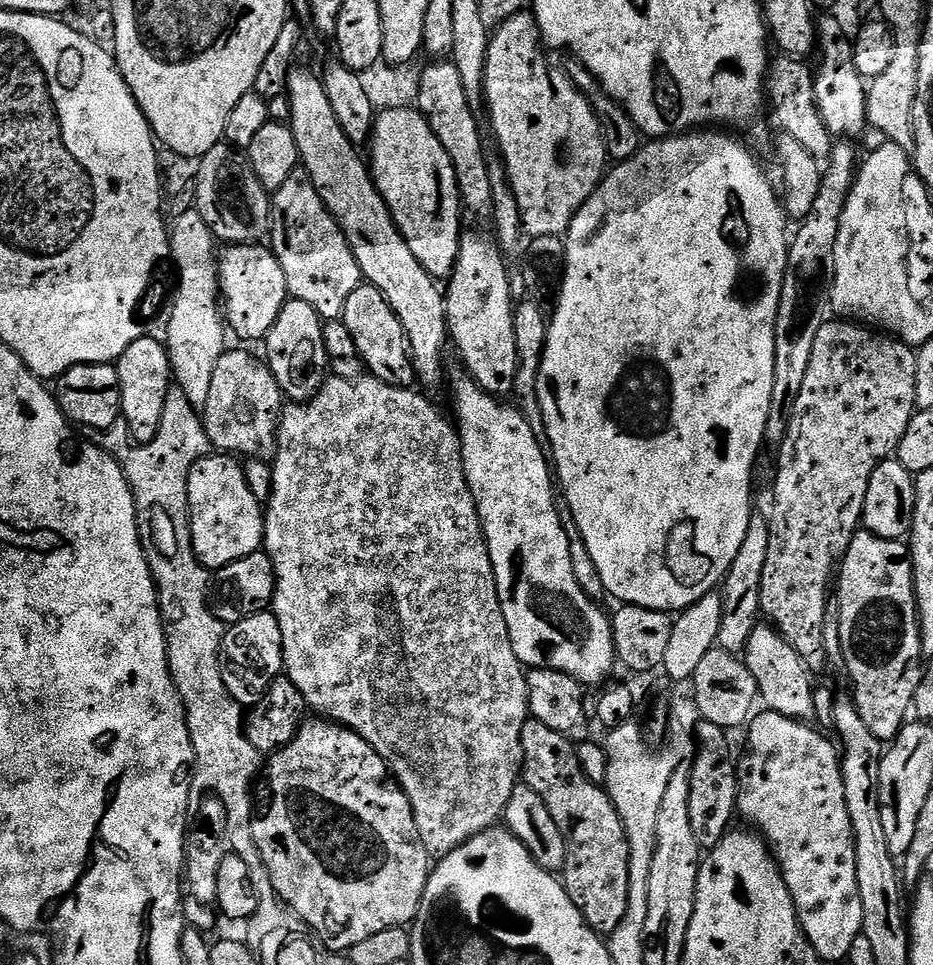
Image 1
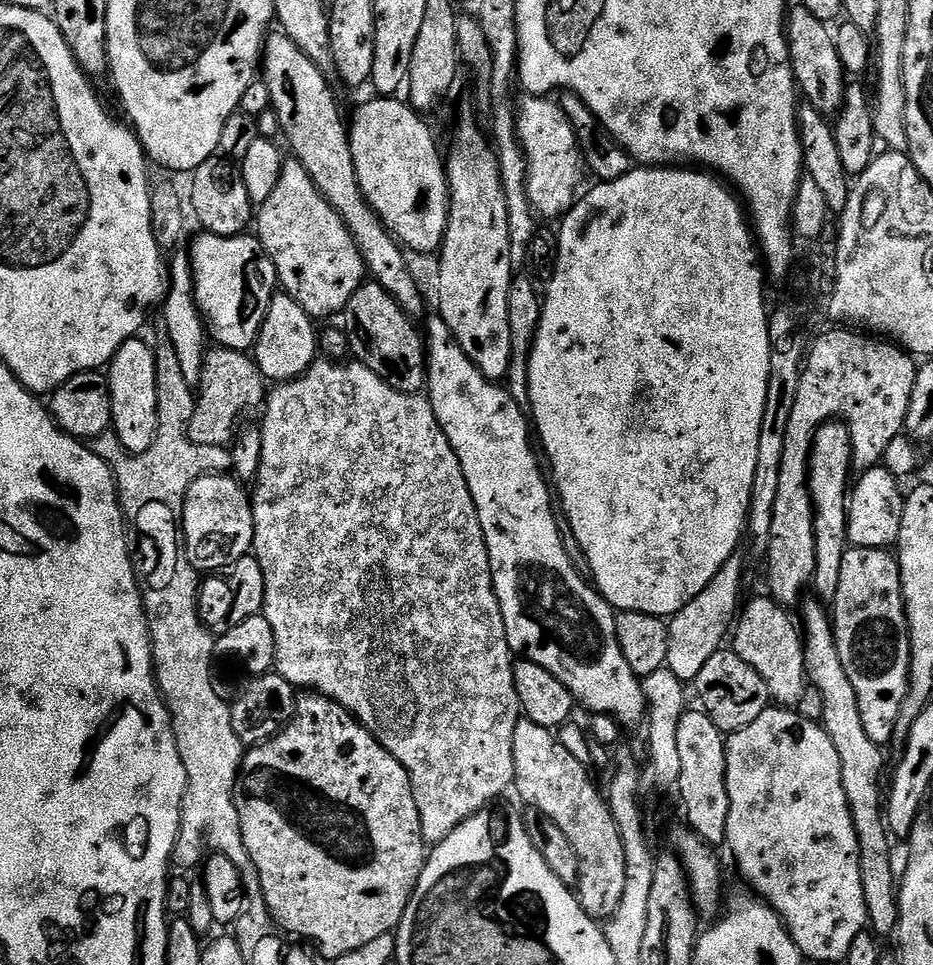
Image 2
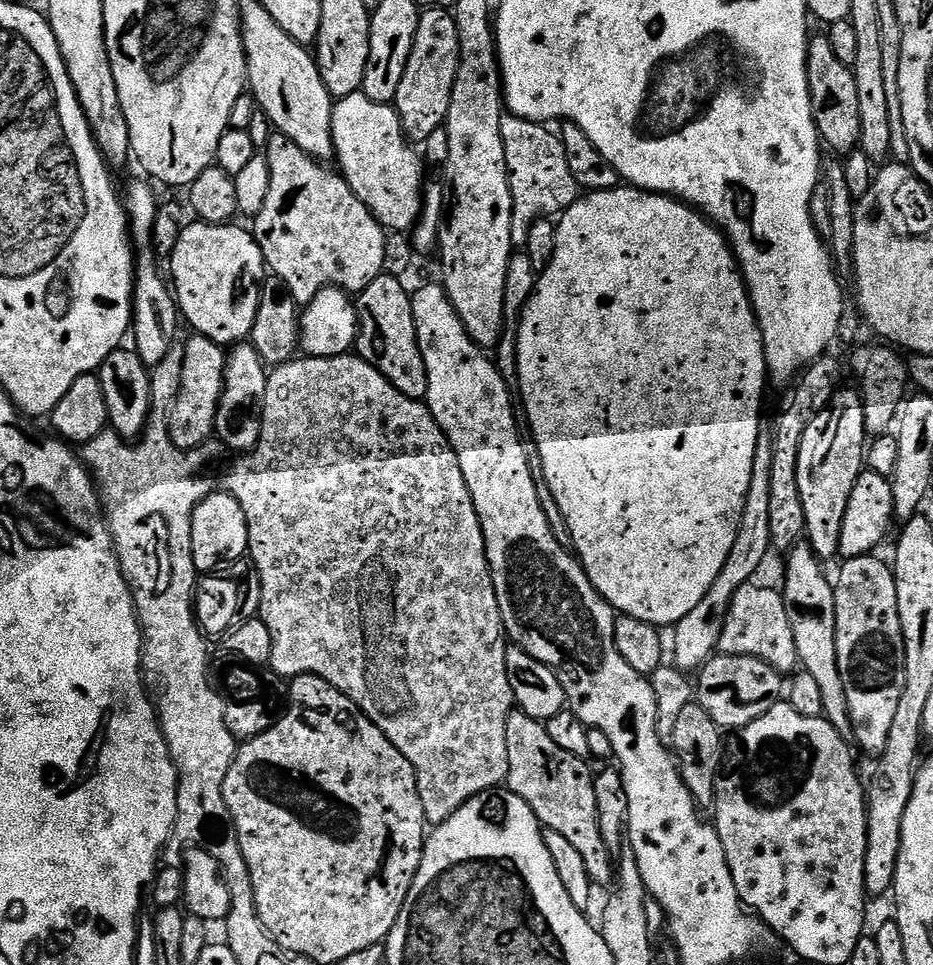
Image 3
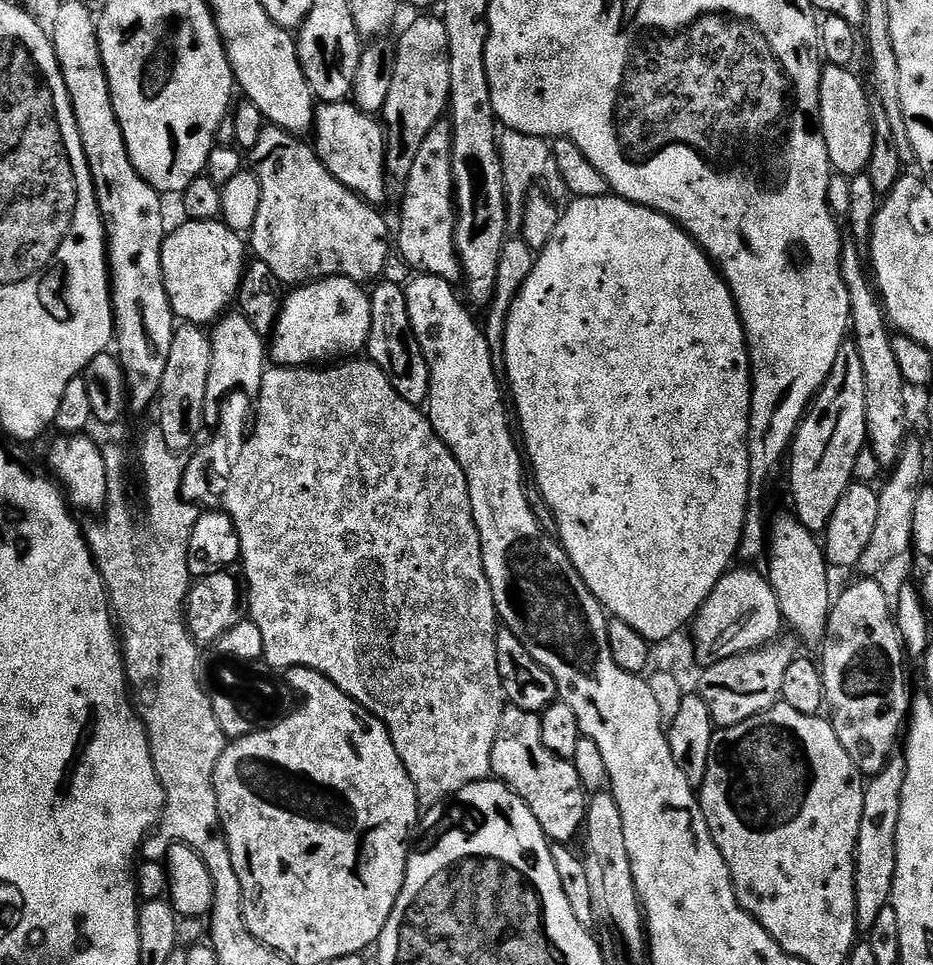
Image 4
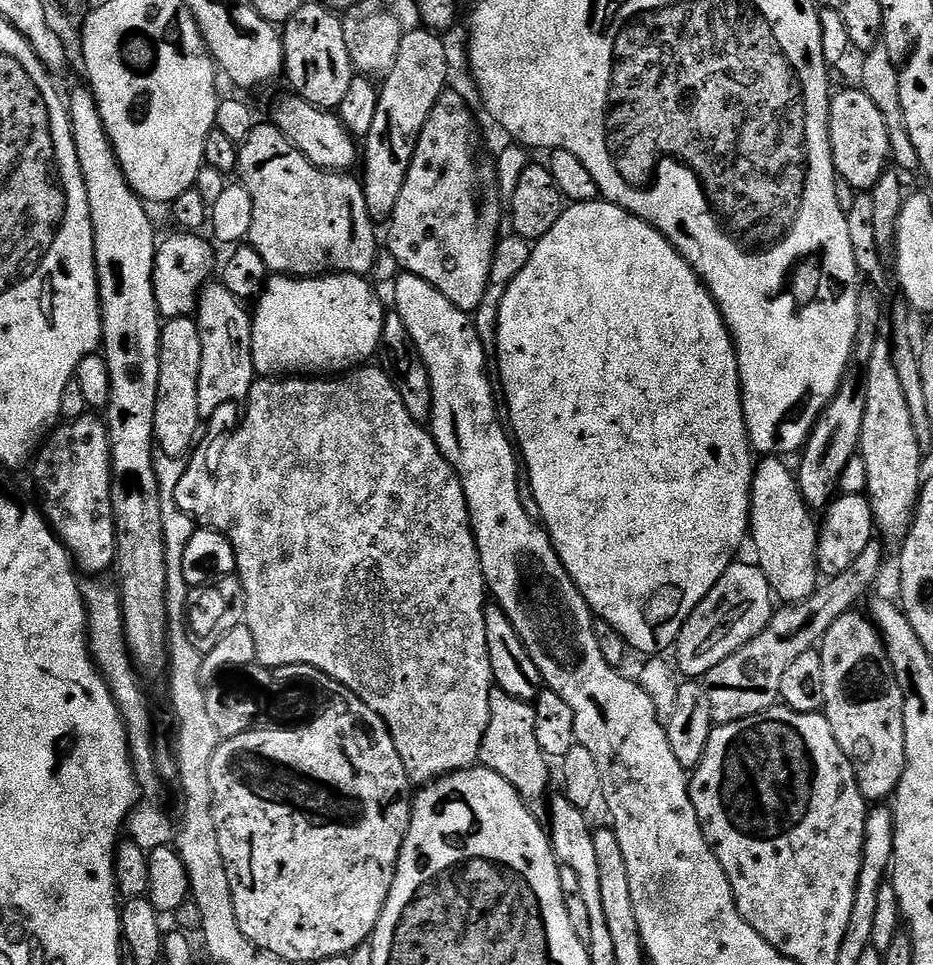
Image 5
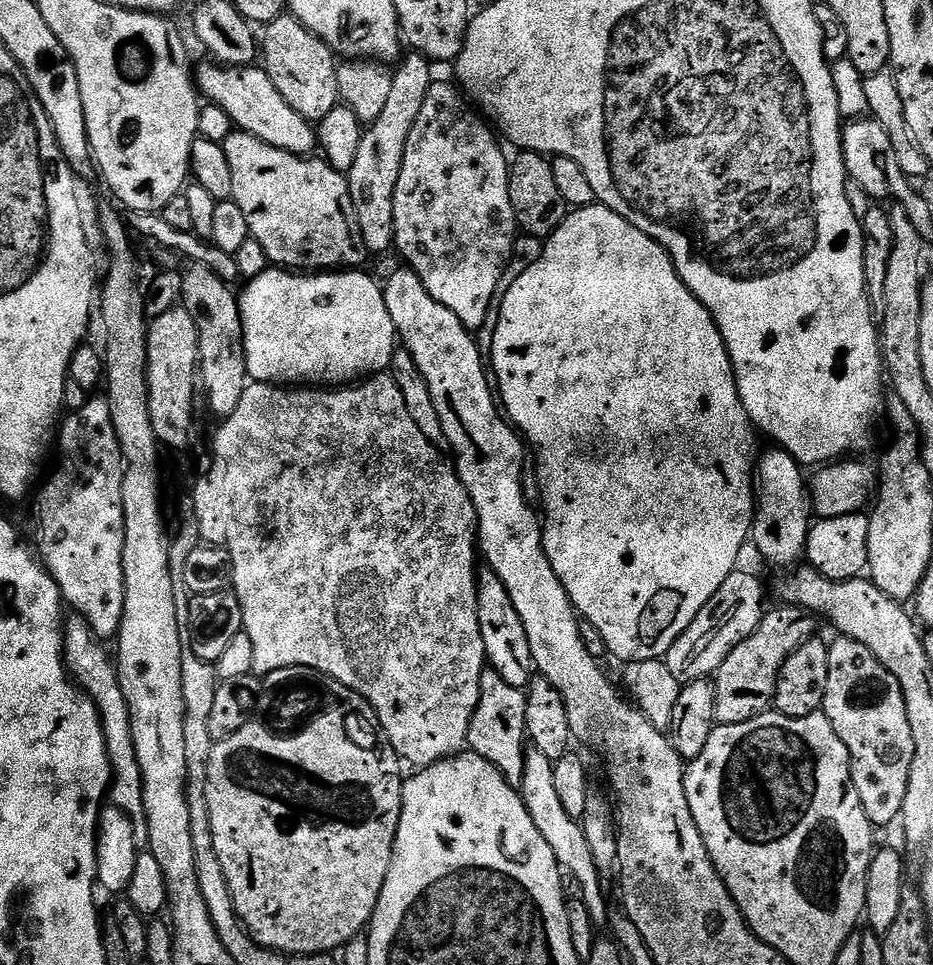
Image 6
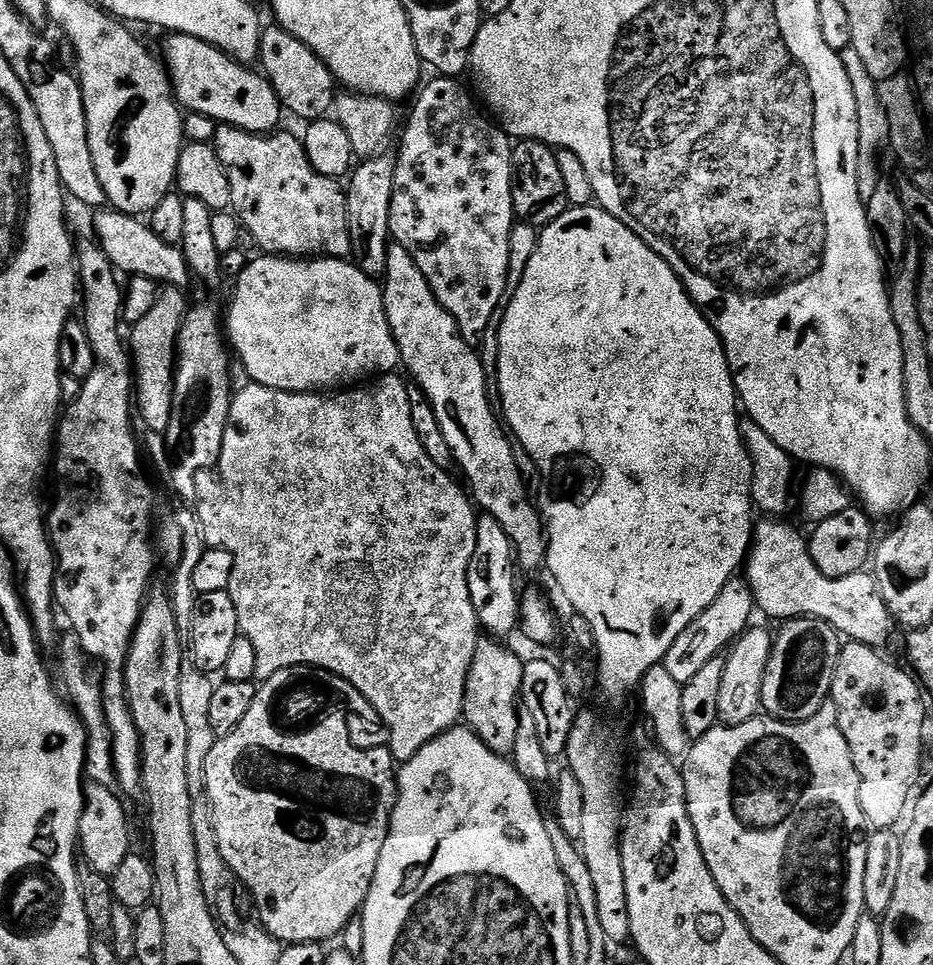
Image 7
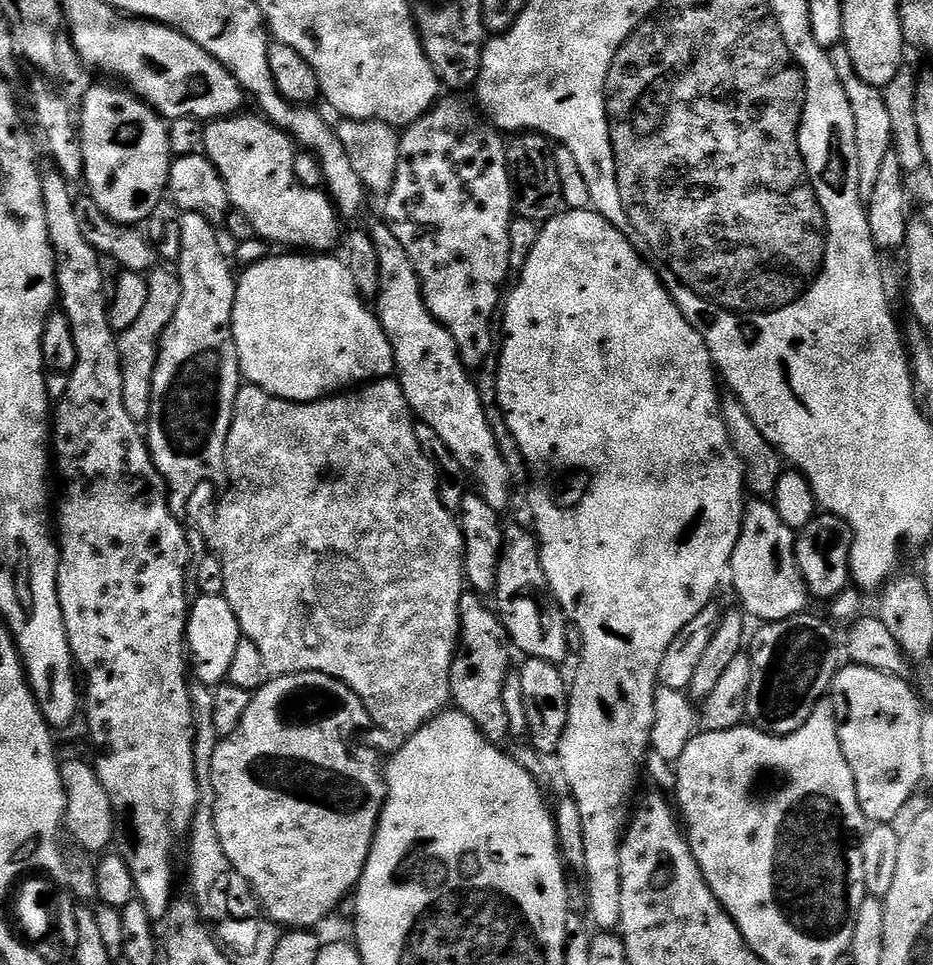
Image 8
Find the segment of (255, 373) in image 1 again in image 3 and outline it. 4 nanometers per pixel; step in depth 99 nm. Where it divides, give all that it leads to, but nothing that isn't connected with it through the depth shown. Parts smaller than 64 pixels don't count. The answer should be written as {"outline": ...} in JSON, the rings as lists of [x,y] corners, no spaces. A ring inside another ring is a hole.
{"outline":[[[189,335],[184,344],[184,361],[180,375],[178,398],[168,413],[168,433],[170,442],[184,452],[191,448],[199,448],[213,439],[216,431],[216,415],[220,405],[220,395],[224,389],[224,362],[226,352],[221,345],[210,338]]]}

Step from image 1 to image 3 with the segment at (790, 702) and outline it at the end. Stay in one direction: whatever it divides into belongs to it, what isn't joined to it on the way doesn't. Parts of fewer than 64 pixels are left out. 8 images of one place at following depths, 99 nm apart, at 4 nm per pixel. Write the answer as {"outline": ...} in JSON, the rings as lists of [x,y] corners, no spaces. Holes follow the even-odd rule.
{"outline":[[[756,583],[744,584],[734,594],[722,626],[719,651],[725,656],[753,656],[781,674],[795,673],[798,661],[794,630],[790,630],[790,618],[786,614],[783,595],[777,589],[775,592]]]}

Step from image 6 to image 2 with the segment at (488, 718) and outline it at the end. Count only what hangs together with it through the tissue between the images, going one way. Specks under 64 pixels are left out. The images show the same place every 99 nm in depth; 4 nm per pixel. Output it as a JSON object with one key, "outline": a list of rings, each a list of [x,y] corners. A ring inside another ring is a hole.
{"outline":[[[522,718],[518,722],[518,726],[514,726],[514,774],[516,775],[514,792],[517,792],[525,800],[525,805],[528,808],[536,808],[542,814],[546,814],[546,818],[550,818],[550,822],[557,824],[558,830],[562,830],[562,834],[566,834],[566,838],[570,838],[570,846],[574,846],[574,854],[578,854],[578,878],[574,885],[574,891],[584,913],[591,920],[603,922],[611,918],[614,910],[618,910],[618,902],[622,902],[622,894],[626,887],[626,850],[622,850],[622,834],[618,834],[618,826],[612,817],[612,809],[607,799],[602,795],[602,792],[599,792],[592,785],[592,776],[588,771],[589,769],[582,762],[578,762],[578,758],[574,758],[574,754],[570,754],[569,751],[562,747],[559,735],[553,729],[538,726],[538,722],[527,718]]]}

